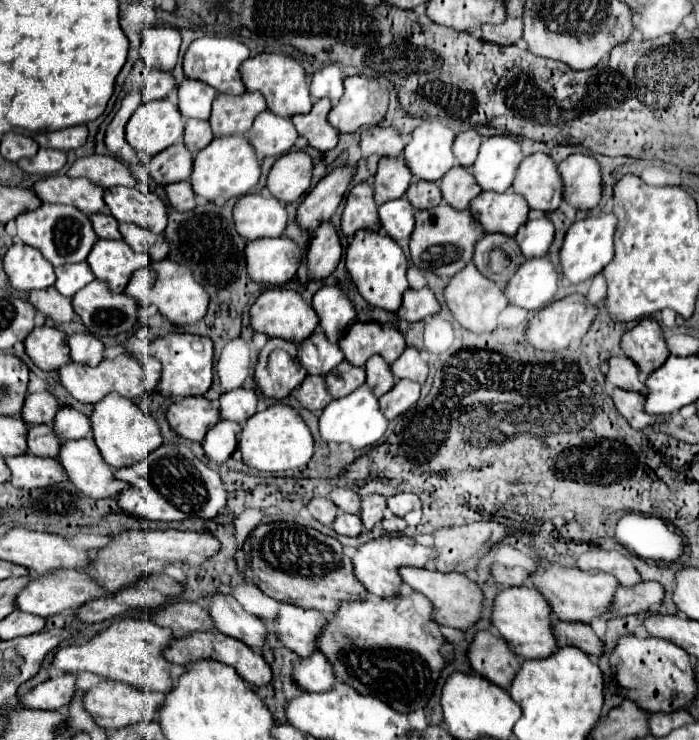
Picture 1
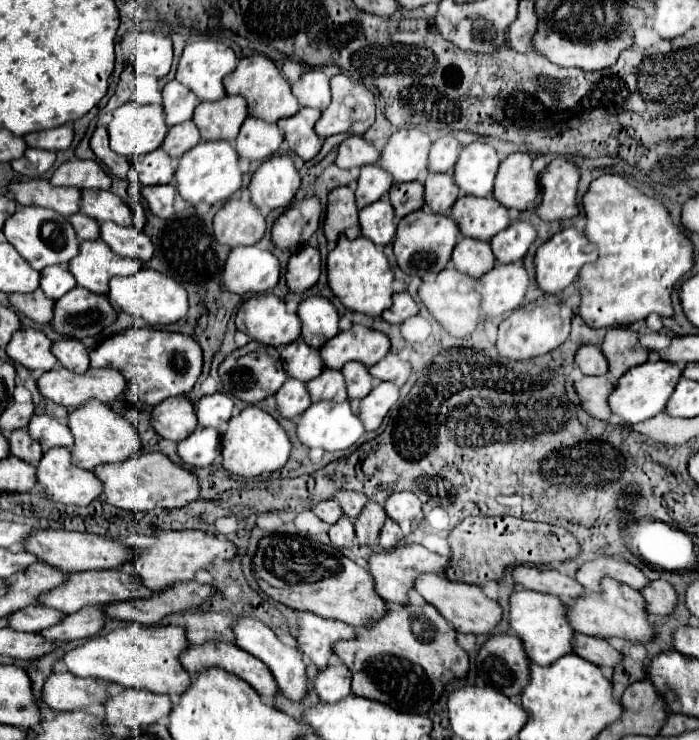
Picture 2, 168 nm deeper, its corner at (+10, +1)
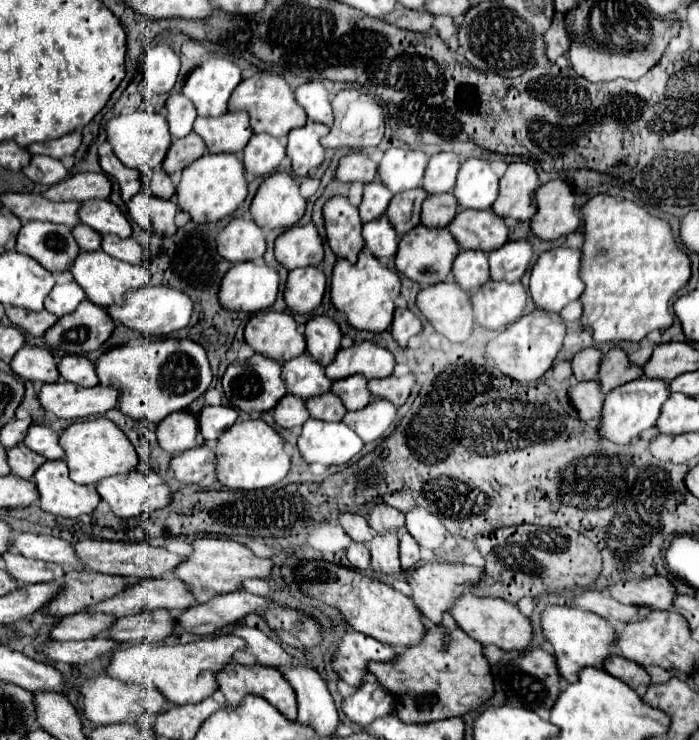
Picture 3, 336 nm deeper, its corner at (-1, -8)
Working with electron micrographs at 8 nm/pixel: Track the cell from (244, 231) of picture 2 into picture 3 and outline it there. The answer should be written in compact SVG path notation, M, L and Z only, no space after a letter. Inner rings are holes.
M233 218L215 238L217 252L229 262L257 260L265 254L265 236L261 228L249 218Z

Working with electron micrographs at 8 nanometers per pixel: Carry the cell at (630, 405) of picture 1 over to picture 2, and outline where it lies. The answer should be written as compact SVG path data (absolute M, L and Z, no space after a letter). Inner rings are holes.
M606 375L600 377L584 377L574 383L582 407L596 419L608 421L612 417L612 409L608 407L608 395L614 391L614 385Z

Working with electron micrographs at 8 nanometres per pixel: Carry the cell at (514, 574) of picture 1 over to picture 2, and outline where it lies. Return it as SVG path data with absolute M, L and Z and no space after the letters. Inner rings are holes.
M514 565L512 579L516 589L532 589L540 593L552 593L564 601L572 601L584 593L584 587L572 577L566 577L554 569L540 569L528 565Z

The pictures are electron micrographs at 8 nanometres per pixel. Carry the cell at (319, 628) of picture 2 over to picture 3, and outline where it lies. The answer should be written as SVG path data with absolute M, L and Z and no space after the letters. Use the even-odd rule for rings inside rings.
M351 630L343 636L333 656L333 670L339 674L343 682L359 686L363 684L363 678L367 674L369 660L383 662L383 660L393 660L395 656L397 652L393 646Z

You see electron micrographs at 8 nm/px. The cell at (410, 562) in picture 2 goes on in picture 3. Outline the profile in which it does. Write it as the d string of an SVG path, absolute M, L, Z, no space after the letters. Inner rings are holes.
M425 564L419 566L415 570L409 570L407 574L407 582L413 588L413 602L417 604L417 608L421 610L421 614L425 618L429 618L435 624L441 624L443 614L451 610L451 604L463 596L463 590L467 590L469 586L477 584L483 576L483 568L475 568L475 566L463 566L463 564Z

